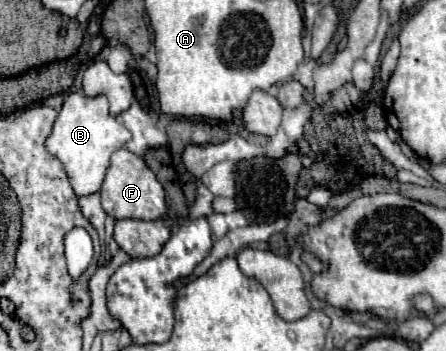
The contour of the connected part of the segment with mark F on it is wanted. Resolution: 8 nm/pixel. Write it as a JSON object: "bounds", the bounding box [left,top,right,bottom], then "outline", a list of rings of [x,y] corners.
{"bounds":[100,147,166,221],"outline":[[[126,147],[112,153],[110,167],[106,171],[106,179],[100,189],[102,195],[102,207],[104,211],[114,219],[142,219],[152,221],[166,213],[166,199],[164,199],[164,187],[152,173],[152,169],[144,163],[142,157],[130,153]]]}

